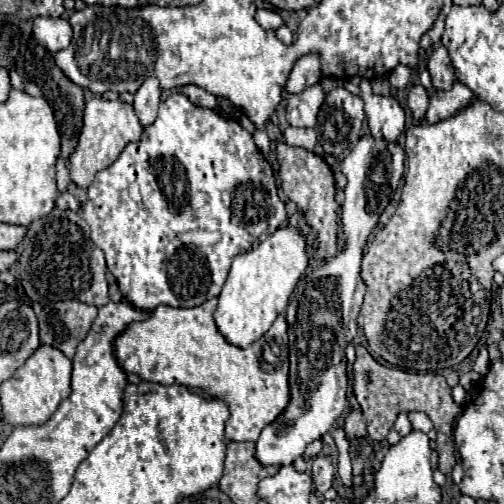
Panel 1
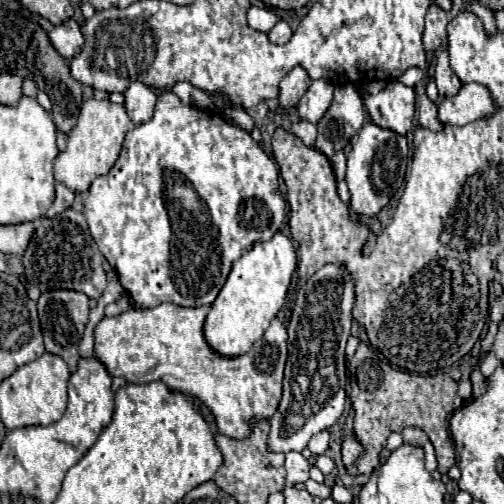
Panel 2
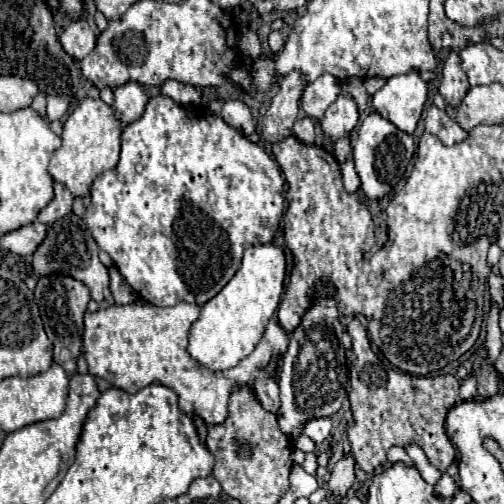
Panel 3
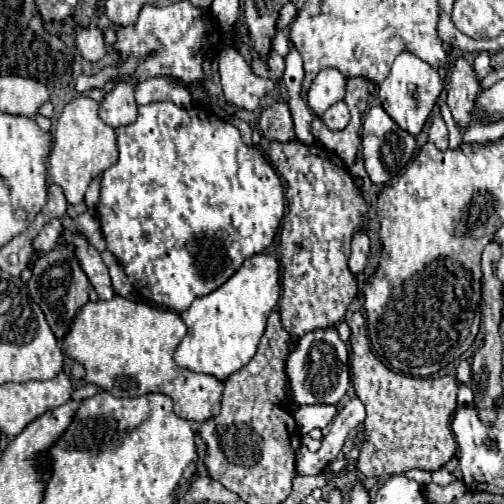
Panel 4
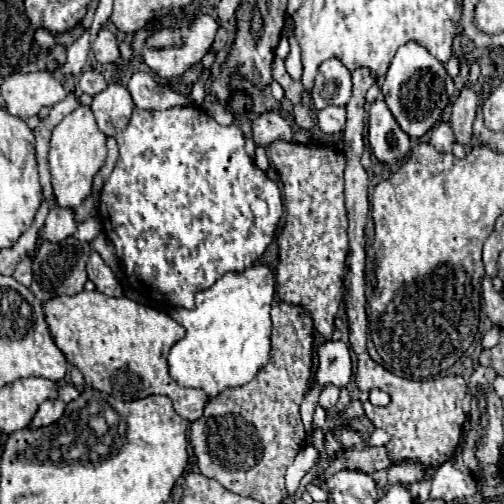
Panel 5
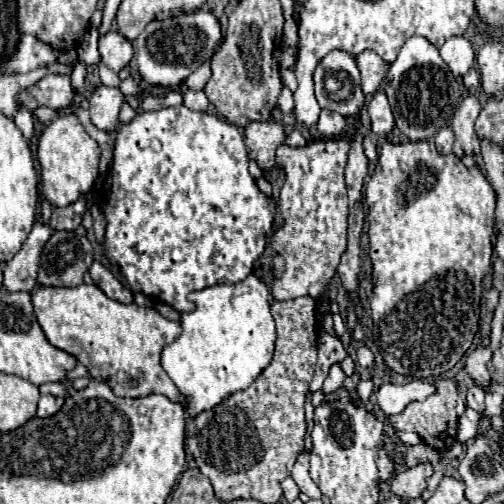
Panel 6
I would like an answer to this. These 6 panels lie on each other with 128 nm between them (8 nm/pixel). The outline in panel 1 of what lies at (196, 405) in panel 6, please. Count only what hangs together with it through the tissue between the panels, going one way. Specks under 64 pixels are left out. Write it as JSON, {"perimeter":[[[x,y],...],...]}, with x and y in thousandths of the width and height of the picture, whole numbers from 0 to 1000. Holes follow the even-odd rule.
{"perimeter":[[[560,448],[524,480],[516,480],[512,492],[472,504],[460,516],[452,556],[433,587],[433,611],[425,619],[429,647],[456,683],[492,690],[520,671],[548,627],[567,615],[587,560],[611,532],[607,492],[611,476],[591,448]]]}

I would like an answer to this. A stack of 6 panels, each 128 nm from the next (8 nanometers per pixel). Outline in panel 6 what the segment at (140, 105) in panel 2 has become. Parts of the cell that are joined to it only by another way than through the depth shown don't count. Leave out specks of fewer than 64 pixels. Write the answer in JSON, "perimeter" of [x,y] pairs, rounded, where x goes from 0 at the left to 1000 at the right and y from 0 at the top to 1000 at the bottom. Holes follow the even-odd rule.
{"perimeter":[[[194,171],[179,194],[179,238],[194,258],[226,262],[234,254],[234,226],[246,206],[246,187],[234,175]]]}

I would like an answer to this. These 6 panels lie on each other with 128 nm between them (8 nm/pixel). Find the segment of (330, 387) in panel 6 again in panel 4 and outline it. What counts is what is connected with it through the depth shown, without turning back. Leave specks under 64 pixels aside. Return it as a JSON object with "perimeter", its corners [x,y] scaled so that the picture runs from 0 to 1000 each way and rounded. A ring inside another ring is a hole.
{"perimeter":[[[631,802],[631,806],[599,806],[583,817],[583,833],[595,849],[595,861],[607,865],[615,853],[623,849],[647,849],[659,829],[667,825],[667,806],[647,806],[647,802]]]}

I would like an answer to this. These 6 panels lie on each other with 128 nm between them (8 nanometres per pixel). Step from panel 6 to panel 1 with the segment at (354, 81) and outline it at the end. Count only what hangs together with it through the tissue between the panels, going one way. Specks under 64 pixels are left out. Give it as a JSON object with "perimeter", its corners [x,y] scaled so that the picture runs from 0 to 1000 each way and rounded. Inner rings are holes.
{"perimeter":[[[635,167],[615,171],[595,187],[579,187],[571,194],[571,210],[567,210],[571,246],[587,250],[587,254],[623,250],[639,202],[643,202],[643,183],[639,183]]]}

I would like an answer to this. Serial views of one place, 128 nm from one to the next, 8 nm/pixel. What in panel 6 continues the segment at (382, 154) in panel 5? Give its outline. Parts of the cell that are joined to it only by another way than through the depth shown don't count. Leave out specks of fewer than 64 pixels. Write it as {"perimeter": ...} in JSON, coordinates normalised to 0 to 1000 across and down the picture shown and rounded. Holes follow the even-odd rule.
{"perimeter":[[[758,179],[742,183],[742,190],[734,198],[734,210],[730,210],[730,226],[734,226],[734,238],[738,238],[738,262],[746,270],[754,270],[758,278],[778,274],[778,266],[782,266],[782,230],[778,230],[774,206],[766,198],[766,187]]]}

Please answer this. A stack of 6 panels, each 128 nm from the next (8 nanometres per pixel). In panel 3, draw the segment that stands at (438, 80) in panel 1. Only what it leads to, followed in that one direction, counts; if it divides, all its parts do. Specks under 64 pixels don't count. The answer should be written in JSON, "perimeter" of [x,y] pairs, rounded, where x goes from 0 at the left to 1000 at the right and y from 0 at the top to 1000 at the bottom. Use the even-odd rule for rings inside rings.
{"perimeter":[[[893,103],[889,115],[881,119],[881,135],[877,135],[877,159],[873,159],[873,190],[881,194],[881,202],[889,210],[909,210],[909,202],[921,194],[921,187],[929,183],[933,167],[925,147],[913,135],[913,115],[905,103]]]}

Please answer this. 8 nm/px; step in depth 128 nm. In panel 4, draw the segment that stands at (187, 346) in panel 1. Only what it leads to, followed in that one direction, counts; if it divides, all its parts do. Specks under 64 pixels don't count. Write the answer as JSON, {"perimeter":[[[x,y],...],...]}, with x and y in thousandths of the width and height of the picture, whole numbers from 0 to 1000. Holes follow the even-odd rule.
{"perimeter":[[[226,587],[222,595],[210,599],[175,599],[159,611],[159,619],[151,623],[151,635],[143,643],[139,663],[127,671],[127,698],[163,718],[163,726],[171,730],[171,758],[198,766],[202,774],[218,778],[230,790],[270,790],[294,778],[317,778],[329,782],[345,794],[345,810],[349,821],[365,833],[385,833],[385,837],[405,837],[417,825],[429,825],[429,817],[437,817],[437,786],[444,774],[444,758],[429,754],[429,746],[413,746],[413,742],[389,742],[373,730],[357,730],[345,718],[345,698],[349,687],[361,679],[361,671],[369,667],[373,647],[365,643],[365,635],[357,631],[353,619],[341,615],[321,615],[321,611],[306,611],[298,603],[286,599],[258,599],[242,587]]]}

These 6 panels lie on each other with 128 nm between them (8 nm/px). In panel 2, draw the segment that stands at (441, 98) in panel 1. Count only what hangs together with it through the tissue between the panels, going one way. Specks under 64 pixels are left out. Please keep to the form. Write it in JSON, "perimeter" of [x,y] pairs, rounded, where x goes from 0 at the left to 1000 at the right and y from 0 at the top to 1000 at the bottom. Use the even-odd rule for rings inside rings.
{"perimeter":[[[921,167],[905,190],[889,190],[869,206],[869,238],[877,246],[921,250],[944,234],[980,226],[984,214],[968,175],[956,167]]]}

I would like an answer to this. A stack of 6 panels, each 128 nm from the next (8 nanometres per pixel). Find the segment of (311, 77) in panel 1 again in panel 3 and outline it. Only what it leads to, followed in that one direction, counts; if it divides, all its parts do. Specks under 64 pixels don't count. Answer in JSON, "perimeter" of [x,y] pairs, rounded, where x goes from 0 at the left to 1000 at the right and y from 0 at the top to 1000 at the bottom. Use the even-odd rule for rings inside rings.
{"perimeter":[[[579,139],[563,151],[552,187],[524,226],[520,270],[532,282],[556,282],[579,266],[579,246],[591,230],[591,202],[599,194],[603,171],[603,151],[591,139]]]}

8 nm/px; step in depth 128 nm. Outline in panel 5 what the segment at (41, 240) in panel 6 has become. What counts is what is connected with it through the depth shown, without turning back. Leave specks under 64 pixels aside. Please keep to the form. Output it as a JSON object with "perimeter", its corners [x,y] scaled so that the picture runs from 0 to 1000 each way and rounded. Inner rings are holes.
{"perimeter":[[[60,512],[44,516],[44,520],[36,524],[36,532],[32,532],[32,540],[24,544],[24,548],[28,548],[36,560],[44,560],[48,567],[60,567],[60,560],[63,560],[63,536],[60,536],[60,524],[63,524]]]}

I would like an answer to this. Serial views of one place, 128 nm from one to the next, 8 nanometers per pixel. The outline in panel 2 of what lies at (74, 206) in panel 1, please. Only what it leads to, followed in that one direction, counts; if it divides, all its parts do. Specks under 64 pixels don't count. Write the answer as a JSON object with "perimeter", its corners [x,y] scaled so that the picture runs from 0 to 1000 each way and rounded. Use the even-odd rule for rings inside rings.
{"perimeter":[[[111,365],[111,397],[107,405],[99,409],[99,417],[91,421],[91,429],[111,429],[119,425],[123,417],[139,413],[147,405],[147,381],[135,377],[127,365]]]}

